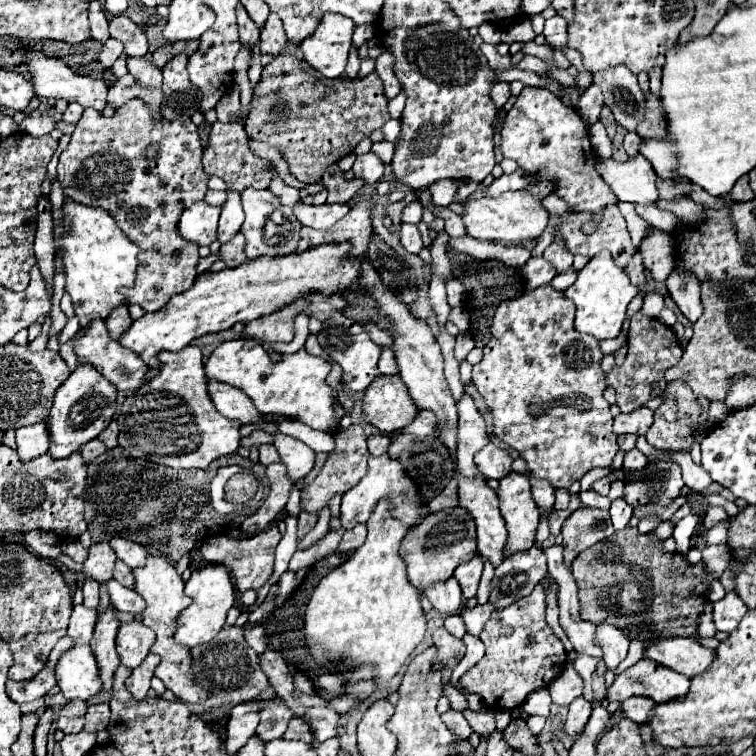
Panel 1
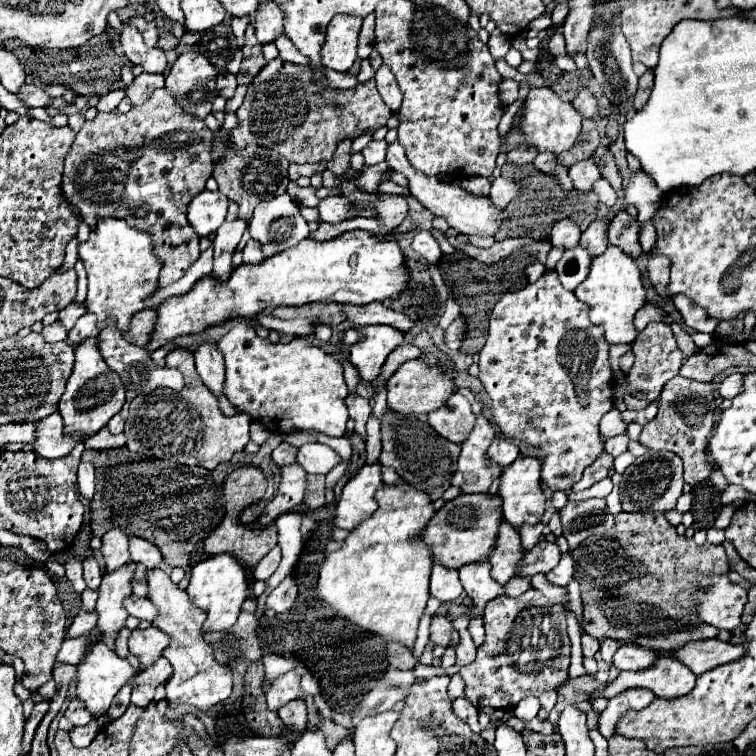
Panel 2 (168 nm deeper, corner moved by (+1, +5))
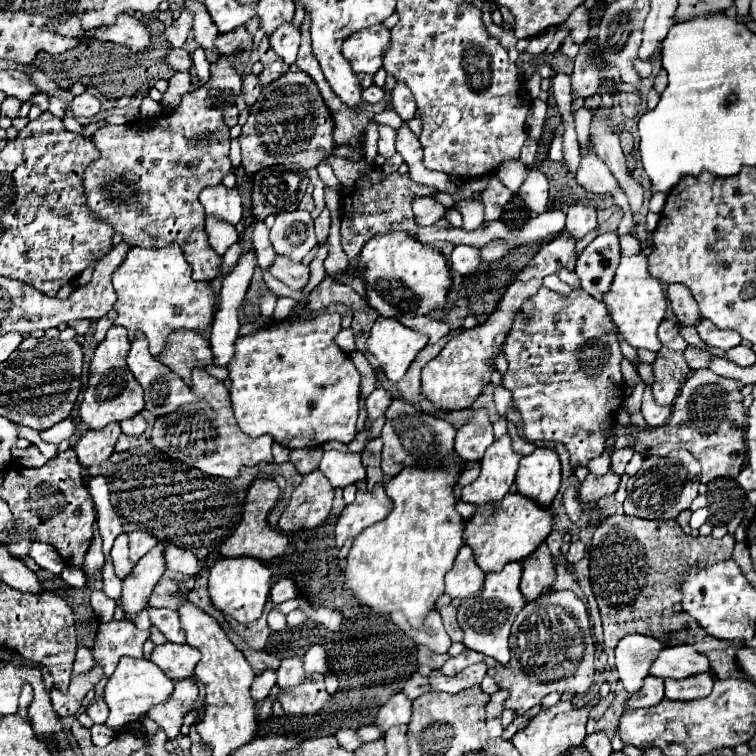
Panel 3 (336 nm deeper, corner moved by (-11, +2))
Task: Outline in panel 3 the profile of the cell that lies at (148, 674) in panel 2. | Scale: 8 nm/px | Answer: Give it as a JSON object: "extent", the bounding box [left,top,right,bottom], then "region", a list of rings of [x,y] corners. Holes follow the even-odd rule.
{"extent":[148,678,198,740],"region":[[[192,678],[174,680],[174,690],[166,702],[160,702],[148,710],[148,718],[154,720],[170,740],[180,734],[182,718],[194,710],[194,700],[198,698],[198,686]]]}

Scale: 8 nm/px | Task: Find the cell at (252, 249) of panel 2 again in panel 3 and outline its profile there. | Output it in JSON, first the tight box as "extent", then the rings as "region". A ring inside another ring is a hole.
{"extent":[268,254,310,290],"region":[[[280,254],[276,256],[274,264],[268,270],[274,278],[282,280],[292,290],[302,290],[310,276],[308,266],[304,266],[302,262],[292,262],[292,260],[288,260],[288,256],[280,256]]]}

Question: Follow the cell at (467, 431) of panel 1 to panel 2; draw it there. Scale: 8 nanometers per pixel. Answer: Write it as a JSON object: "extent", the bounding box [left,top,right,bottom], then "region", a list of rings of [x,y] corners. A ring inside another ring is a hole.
{"extent":[452,415,500,493],"region":[[[478,415],[476,427],[472,429],[470,437],[462,443],[458,469],[452,477],[452,485],[462,489],[462,493],[488,493],[492,481],[500,477],[500,465],[488,461],[486,455],[494,435],[494,425],[484,415]]]}

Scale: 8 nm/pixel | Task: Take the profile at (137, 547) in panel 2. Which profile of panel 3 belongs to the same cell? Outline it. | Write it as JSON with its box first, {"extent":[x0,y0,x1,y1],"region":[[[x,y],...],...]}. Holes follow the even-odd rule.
{"extent":[164,544,200,576],"region":[[[174,544],[164,546],[164,560],[166,560],[166,570],[180,572],[180,574],[186,574],[186,576],[196,576],[200,572],[196,556],[192,552],[180,550]]]}

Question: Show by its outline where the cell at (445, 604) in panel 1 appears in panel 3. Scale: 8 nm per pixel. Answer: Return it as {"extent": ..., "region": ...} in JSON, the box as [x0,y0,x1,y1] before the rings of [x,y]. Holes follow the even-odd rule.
{"extent":[446,546,484,598],"region":[[[462,546],[452,570],[446,574],[446,594],[450,598],[470,598],[484,584],[484,572],[476,568],[472,560],[472,550]]]}

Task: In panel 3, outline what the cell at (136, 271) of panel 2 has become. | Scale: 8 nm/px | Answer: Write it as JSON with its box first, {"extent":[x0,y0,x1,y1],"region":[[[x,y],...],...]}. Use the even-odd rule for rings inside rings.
{"extent":[112,238,216,356],"region":[[[152,238],[150,248],[132,246],[112,274],[112,284],[118,296],[112,306],[112,310],[118,312],[114,324],[124,326],[130,336],[134,336],[136,330],[142,330],[154,356],[162,352],[172,330],[206,328],[212,322],[212,308],[216,302],[214,292],[208,282],[196,282],[190,274],[192,268],[184,258],[182,248],[174,242],[158,248],[156,240]]]}

